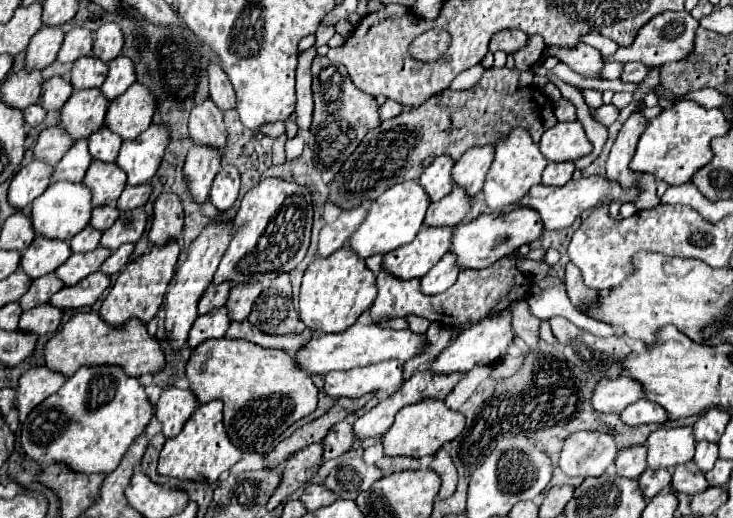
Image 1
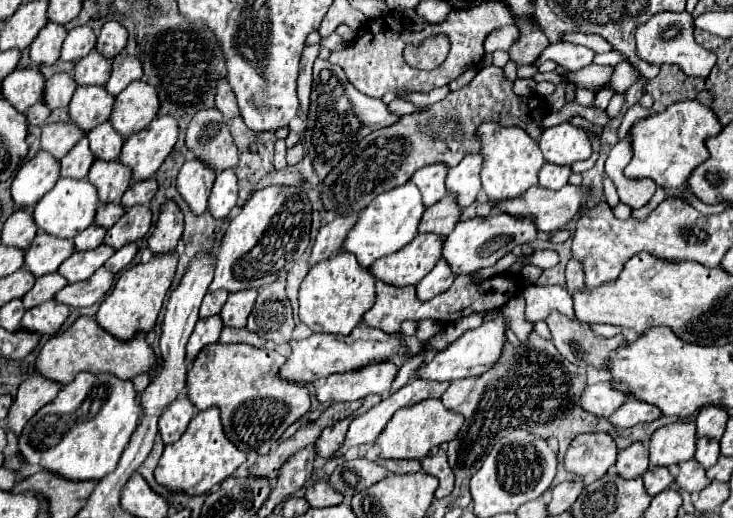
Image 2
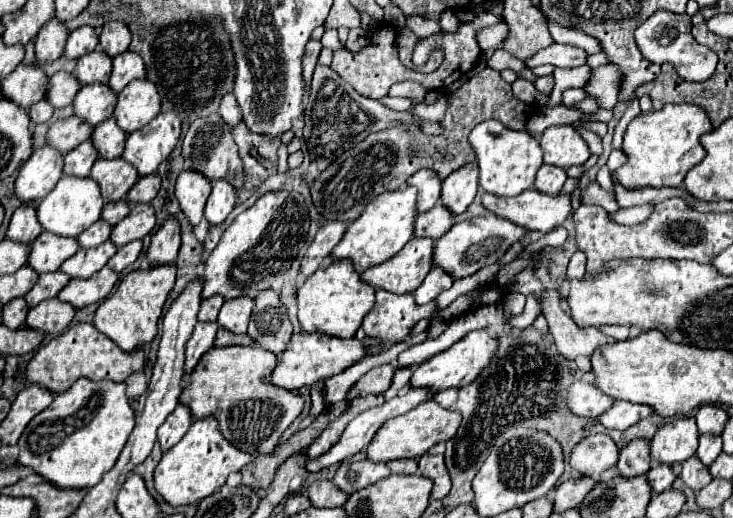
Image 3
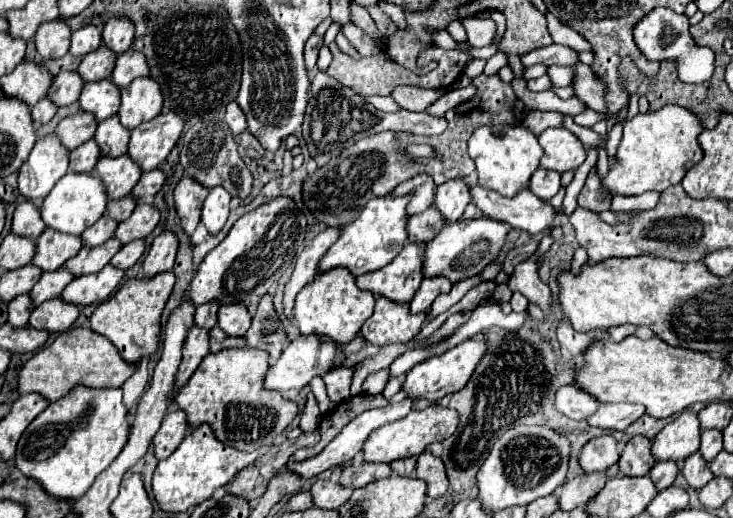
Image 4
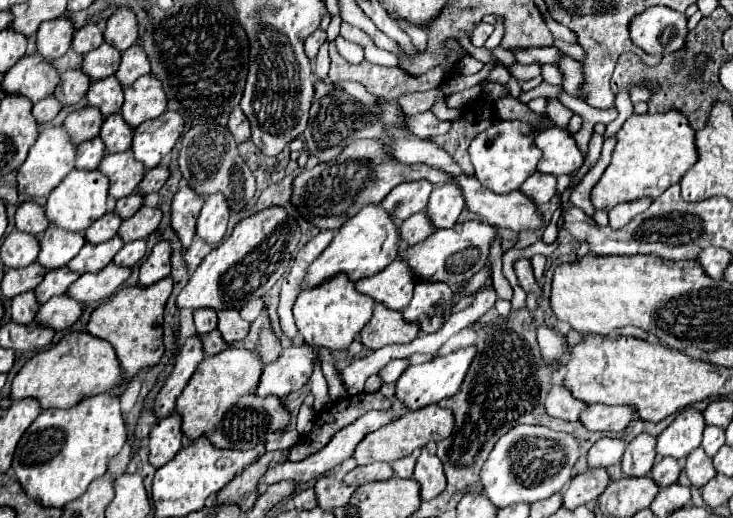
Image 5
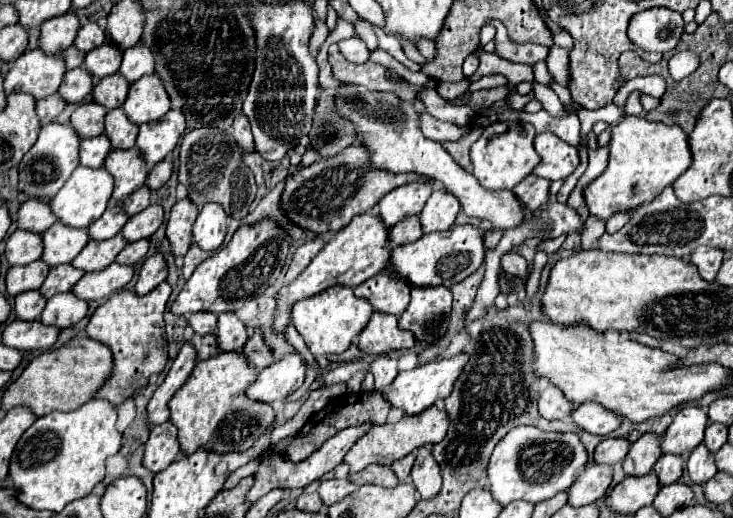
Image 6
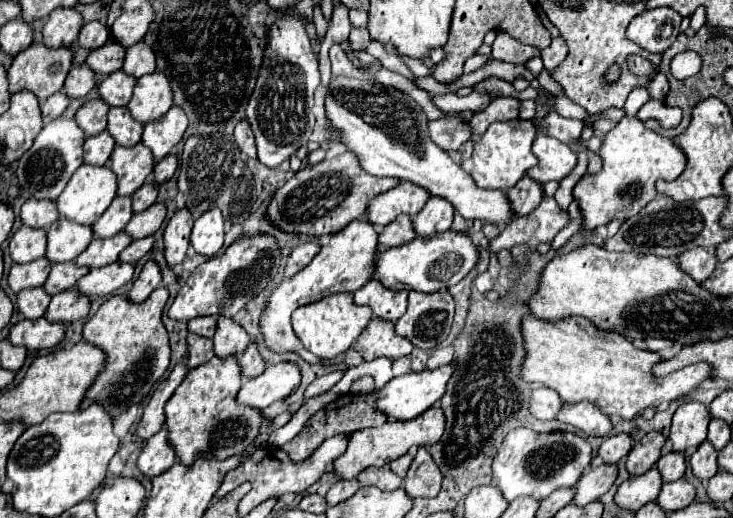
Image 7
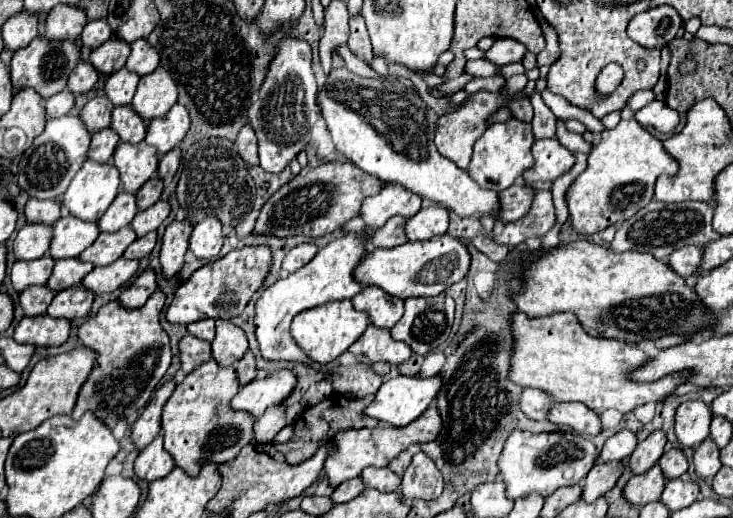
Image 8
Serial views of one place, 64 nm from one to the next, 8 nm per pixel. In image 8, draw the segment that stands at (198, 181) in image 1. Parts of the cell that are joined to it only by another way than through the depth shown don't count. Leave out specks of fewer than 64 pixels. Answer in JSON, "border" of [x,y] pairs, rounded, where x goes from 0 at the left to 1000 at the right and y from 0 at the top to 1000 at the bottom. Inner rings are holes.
{"border":[[[256,421],[237,425],[221,459],[221,483],[218,483],[218,506],[221,525],[226,537],[235,537],[246,525],[251,510],[251,490],[256,483],[256,459],[262,448],[262,432]]]}

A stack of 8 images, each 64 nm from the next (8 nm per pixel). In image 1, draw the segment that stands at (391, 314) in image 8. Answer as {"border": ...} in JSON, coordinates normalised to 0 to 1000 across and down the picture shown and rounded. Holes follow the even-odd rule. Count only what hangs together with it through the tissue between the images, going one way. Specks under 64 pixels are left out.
{"border":[[[578,436],[570,456],[524,494],[524,517],[543,537],[576,537],[617,475],[619,436]]]}

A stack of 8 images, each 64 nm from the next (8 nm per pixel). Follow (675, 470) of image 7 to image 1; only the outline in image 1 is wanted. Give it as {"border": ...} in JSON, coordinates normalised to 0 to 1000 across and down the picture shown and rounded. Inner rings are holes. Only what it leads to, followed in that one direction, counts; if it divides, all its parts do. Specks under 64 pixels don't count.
{"border":[[[879,907],[876,919],[870,923],[870,934],[873,934],[873,946],[876,954],[887,965],[892,961],[903,942],[909,942],[914,934],[914,907]]]}

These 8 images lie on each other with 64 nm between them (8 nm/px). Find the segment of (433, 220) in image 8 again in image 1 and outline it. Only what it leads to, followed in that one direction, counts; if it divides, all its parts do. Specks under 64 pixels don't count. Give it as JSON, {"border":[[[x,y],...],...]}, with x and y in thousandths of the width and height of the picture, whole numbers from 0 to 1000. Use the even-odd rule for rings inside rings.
{"border":[[[644,282],[638,286],[630,305],[619,317],[617,347],[638,367],[641,378],[649,378],[663,347],[663,336],[674,309],[674,282]]]}

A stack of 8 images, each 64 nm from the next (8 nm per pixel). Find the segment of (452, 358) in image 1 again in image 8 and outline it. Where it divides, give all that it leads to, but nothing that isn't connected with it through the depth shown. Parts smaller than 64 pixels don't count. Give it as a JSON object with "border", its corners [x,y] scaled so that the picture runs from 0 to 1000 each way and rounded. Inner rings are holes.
{"border":[[[592,722],[587,730],[573,730],[573,726],[540,726],[532,730],[529,737],[521,737],[518,753],[513,757],[513,768],[508,772],[508,780],[499,788],[499,799],[518,811],[518,815],[529,815],[535,822],[554,822],[562,811],[568,811],[589,772],[595,772],[600,745],[603,741],[603,722]]]}

